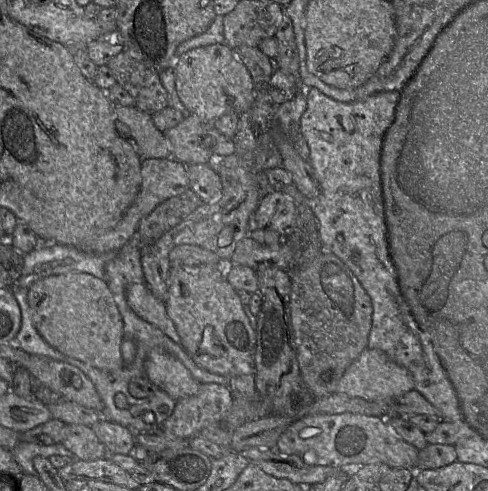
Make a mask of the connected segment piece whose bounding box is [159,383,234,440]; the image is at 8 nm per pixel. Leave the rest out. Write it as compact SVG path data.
M201 384L195 394L176 401L172 413L159 427L167 434L188 440L221 420L230 411L233 398L224 385Z

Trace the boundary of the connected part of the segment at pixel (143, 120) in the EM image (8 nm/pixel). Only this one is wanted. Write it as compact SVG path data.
M116 106L117 130L129 139L143 159L172 158L172 150L164 135L154 124L153 114L135 106Z

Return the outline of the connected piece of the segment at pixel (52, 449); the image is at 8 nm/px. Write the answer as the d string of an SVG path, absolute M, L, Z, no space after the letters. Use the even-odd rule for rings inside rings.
M20 441L12 450L16 462L20 466L22 474L36 475L33 459L37 456L49 458L53 455L70 457L71 461L79 460L62 443L43 445L32 442Z

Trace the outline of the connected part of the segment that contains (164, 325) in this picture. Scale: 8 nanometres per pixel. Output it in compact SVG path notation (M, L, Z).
M145 283L130 284L126 289L126 300L137 316L159 328L175 343L181 344L175 325L166 313L164 302L154 296Z

